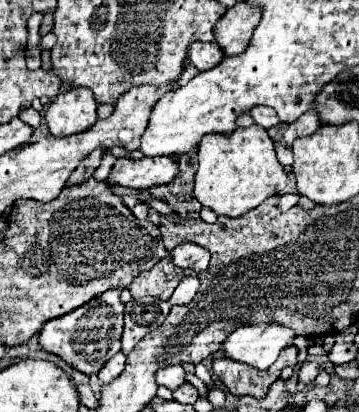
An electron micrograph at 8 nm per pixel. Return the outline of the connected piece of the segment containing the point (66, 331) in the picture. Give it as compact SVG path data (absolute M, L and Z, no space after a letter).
M111 288L103 292L101 296L95 296L81 308L75 308L73 312L49 320L41 334L39 344L43 350L59 354L67 364L71 364L75 370L83 374L97 374L105 362L121 350L121 332L123 332L123 308L121 302L121 288Z

